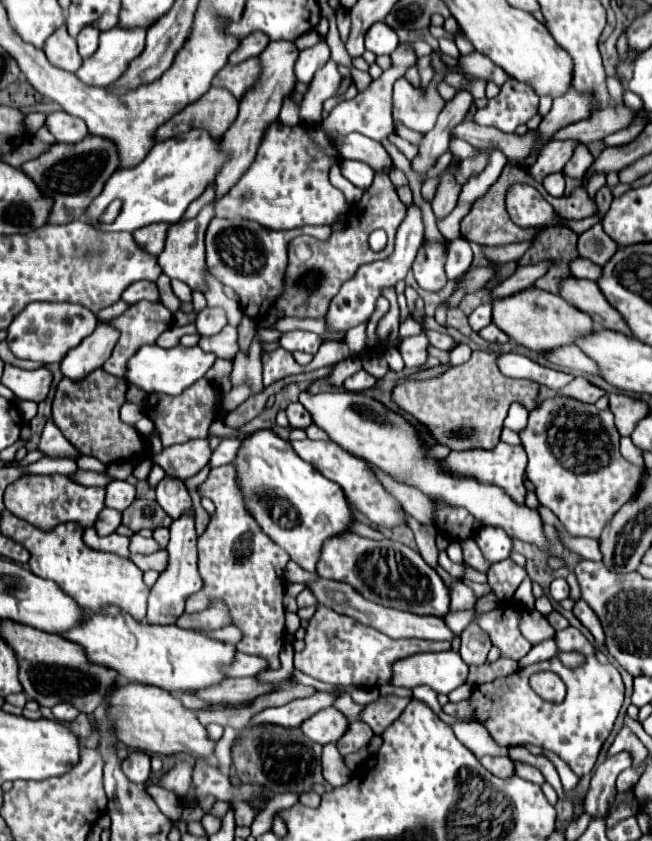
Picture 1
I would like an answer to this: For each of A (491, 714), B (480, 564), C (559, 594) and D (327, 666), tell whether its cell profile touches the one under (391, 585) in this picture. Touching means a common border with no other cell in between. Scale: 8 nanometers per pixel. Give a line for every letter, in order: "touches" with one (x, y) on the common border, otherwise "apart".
A: apart
B: apart
C: apart
D: apart

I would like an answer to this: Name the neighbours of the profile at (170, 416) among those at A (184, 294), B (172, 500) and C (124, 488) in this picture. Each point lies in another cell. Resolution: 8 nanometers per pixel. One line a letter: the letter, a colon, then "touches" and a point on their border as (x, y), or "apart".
A: apart
B: apart
C: apart

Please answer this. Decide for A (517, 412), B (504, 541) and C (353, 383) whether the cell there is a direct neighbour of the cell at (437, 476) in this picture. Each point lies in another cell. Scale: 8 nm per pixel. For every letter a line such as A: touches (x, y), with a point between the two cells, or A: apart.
A: apart
B: touches (500, 528)
C: touches (351, 391)

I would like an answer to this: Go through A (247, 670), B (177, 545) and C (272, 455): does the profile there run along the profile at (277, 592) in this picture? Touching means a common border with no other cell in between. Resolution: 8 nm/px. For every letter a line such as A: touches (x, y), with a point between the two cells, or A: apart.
A: touches (257, 655)
B: touches (198, 574)
C: touches (254, 515)

